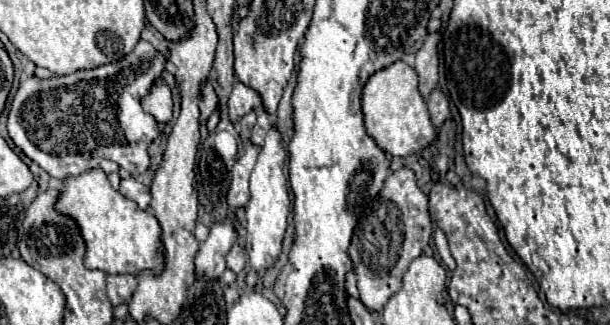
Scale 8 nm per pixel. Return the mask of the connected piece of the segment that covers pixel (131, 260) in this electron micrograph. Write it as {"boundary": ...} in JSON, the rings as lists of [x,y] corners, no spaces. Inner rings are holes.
{"boundary":[[[97,167],[79,177],[67,177],[63,183],[65,187],[55,209],[71,215],[79,223],[81,235],[87,243],[87,269],[99,269],[109,275],[129,273],[135,277],[145,269],[149,269],[153,275],[159,275],[163,271],[165,253],[157,217],[147,211],[139,211],[133,201],[115,191],[109,185],[103,169]]]}

